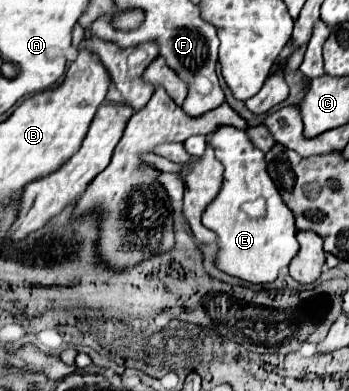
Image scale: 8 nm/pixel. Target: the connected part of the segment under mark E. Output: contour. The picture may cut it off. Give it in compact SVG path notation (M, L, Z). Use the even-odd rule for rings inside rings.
M219 127L209 135L209 143L215 149L215 157L225 167L221 191L203 211L203 225L217 233L219 251L215 265L223 273L249 283L271 283L277 279L279 271L287 269L289 259L299 251L293 213L281 201L281 195L267 173L265 155L249 141L245 131Z

